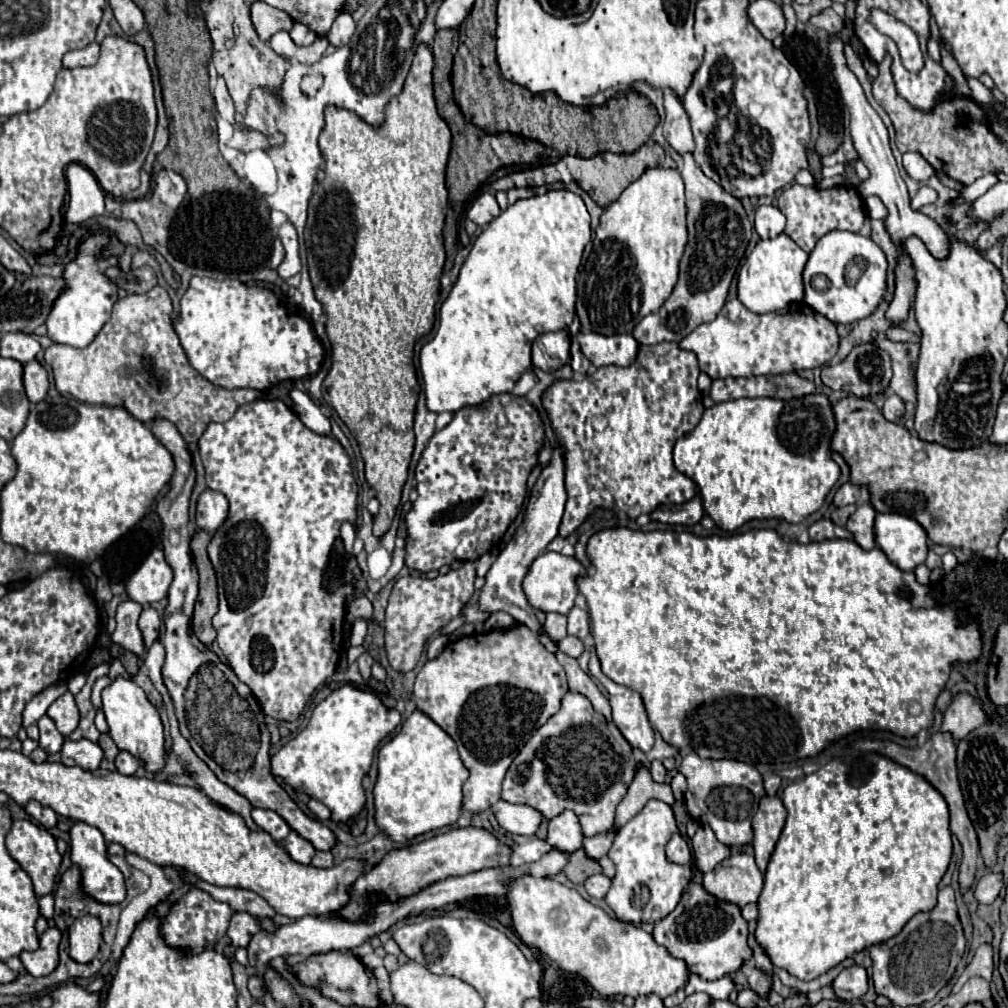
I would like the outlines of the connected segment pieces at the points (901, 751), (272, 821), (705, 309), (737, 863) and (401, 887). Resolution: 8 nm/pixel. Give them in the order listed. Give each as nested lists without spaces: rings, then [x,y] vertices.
[[[937,731],[933,735],[929,735],[929,739],[925,741],[923,747],[901,747],[893,741],[881,741],[881,739],[857,739],[851,743],[851,749],[861,749],[861,751],[877,751],[877,753],[883,753],[887,755],[889,759],[909,767],[911,771],[923,775],[947,801],[949,805],[949,811],[951,811],[951,833],[957,835],[959,843],[963,845],[963,861],[961,861],[961,869],[959,869],[959,885],[961,885],[961,891],[967,891],[971,885],[973,885],[973,879],[975,879],[975,869],[977,869],[977,863],[979,863],[979,841],[977,841],[977,833],[967,817],[967,811],[965,811],[965,803],[963,803],[963,795],[961,795],[961,789],[959,789],[959,783],[957,783],[957,767],[955,767],[955,741],[953,741],[953,735],[947,733],[947,731]]]
[[[253,809],[251,813],[253,821],[263,829],[267,831],[275,841],[281,841],[289,835],[289,825],[285,823],[285,819],[281,819],[275,811],[269,811],[269,809]]]
[[[691,153],[683,155],[681,177],[685,183],[689,239],[679,263],[679,281],[665,305],[657,313],[647,315],[635,327],[633,337],[641,345],[655,345],[663,341],[679,343],[697,325],[713,321],[713,317],[717,317],[725,305],[729,285],[753,233],[753,225],[749,223],[741,201],[731,193],[725,193],[725,189],[721,189],[721,185],[717,185],[713,179],[705,177]]]
[[[739,851],[739,853],[729,855],[727,859],[723,859],[721,865],[715,867],[713,871],[705,873],[703,875],[703,885],[717,899],[723,899],[723,901],[735,903],[739,907],[745,907],[747,903],[755,903],[759,899],[761,889],[763,889],[763,873],[755,865],[755,857],[753,855],[749,855],[745,851]]]
[[[477,827],[451,829],[449,833],[409,845],[405,849],[389,851],[379,865],[375,865],[371,871],[367,871],[365,877],[357,879],[351,903],[345,907],[345,911],[337,911],[337,915],[341,915],[343,919],[349,919],[349,921],[355,921],[359,917],[365,917],[367,907],[369,907],[365,897],[369,897],[369,893],[377,891],[377,893],[383,893],[385,899],[395,901],[401,897],[409,897],[409,895],[417,893],[419,889],[427,887],[439,879],[451,877],[451,875],[467,875],[467,873],[481,871],[487,867],[505,867],[505,865],[509,865],[509,857],[511,857],[511,849],[505,843],[501,843],[499,839],[495,839],[485,829],[477,829]]]

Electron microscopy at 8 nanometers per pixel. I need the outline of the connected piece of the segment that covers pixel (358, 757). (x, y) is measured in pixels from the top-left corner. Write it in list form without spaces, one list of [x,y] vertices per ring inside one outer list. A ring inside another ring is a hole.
[[[343,685],[331,691],[331,695],[325,697],[321,703],[317,703],[307,727],[299,731],[297,737],[287,741],[271,757],[271,773],[281,777],[295,791],[307,793],[309,797],[323,801],[331,809],[333,821],[347,821],[351,817],[357,817],[357,813],[365,805],[365,791],[361,779],[371,767],[377,743],[385,739],[399,723],[401,723],[401,713],[397,709],[387,709],[373,691],[363,691],[353,685]]]

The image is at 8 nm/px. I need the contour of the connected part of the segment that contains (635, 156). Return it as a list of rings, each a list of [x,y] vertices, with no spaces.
[[[655,143],[655,145],[643,145],[639,151],[635,151],[631,155],[599,153],[595,157],[591,157],[591,159],[581,159],[581,157],[565,155],[561,161],[569,169],[571,179],[577,181],[583,191],[593,193],[593,201],[597,201],[599,207],[607,207],[609,203],[613,203],[625,191],[625,187],[629,187],[633,181],[637,181],[637,177],[641,177],[641,173],[645,173],[645,169],[661,165],[663,159],[665,159],[665,153]]]

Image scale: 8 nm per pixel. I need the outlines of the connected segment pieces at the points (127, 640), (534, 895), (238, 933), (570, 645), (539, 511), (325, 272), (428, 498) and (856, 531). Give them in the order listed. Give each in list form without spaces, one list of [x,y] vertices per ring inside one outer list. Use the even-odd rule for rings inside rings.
[[[123,601],[119,607],[117,607],[117,629],[113,631],[111,639],[113,643],[121,645],[123,649],[139,655],[145,651],[145,645],[143,645],[143,637],[141,637],[141,631],[137,627],[137,619],[139,619],[139,613],[143,611],[143,607],[135,601]],[[139,641],[141,641],[141,651],[135,651],[135,647],[139,647]]]
[[[529,873],[511,879],[507,887],[507,909],[521,941],[529,947],[537,947],[563,971],[587,979],[601,997],[641,997],[655,993],[665,999],[685,989],[689,977],[685,961],[657,945],[651,933],[609,917],[601,907],[583,899],[573,887]],[[633,953],[639,953],[639,957],[633,957]]]
[[[235,913],[231,923],[229,923],[229,929],[227,929],[227,937],[231,939],[231,943],[235,947],[247,947],[251,937],[255,933],[259,933],[259,923],[253,915],[249,913]]]
[[[567,635],[565,639],[561,639],[557,645],[559,645],[559,651],[563,651],[565,655],[569,655],[569,657],[573,657],[573,659],[579,659],[581,653],[585,651],[581,639],[577,639],[577,637],[569,637],[569,635]]]
[[[557,447],[553,457],[551,457],[549,467],[545,467],[541,471],[541,477],[537,479],[537,483],[535,483],[535,487],[531,491],[531,499],[527,503],[523,523],[517,527],[515,537],[499,553],[497,561],[491,565],[491,569],[485,575],[485,585],[479,591],[479,609],[481,611],[487,611],[487,613],[505,611],[505,613],[513,615],[519,623],[525,623],[533,633],[539,631],[535,609],[527,603],[525,593],[521,589],[521,583],[523,583],[523,577],[529,571],[529,565],[557,537],[559,525],[561,525],[561,517],[563,517],[563,509],[565,509],[565,501],[567,501],[567,491],[565,491],[565,485],[563,485],[563,453]]]
[[[419,43],[403,91],[385,107],[385,121],[373,129],[357,113],[335,105],[325,107],[325,127],[319,137],[325,177],[309,199],[305,247],[309,275],[319,303],[327,315],[325,333],[333,347],[333,365],[323,381],[323,399],[337,411],[359,443],[365,461],[365,479],[375,489],[381,507],[373,533],[383,535],[397,511],[401,489],[413,453],[415,403],[419,395],[413,365],[413,343],[427,335],[435,321],[439,277],[445,263],[443,221],[447,209],[445,165],[451,149],[451,131],[439,117],[433,99],[433,53]]]
[[[501,393],[493,395],[481,407],[465,407],[457,411],[453,421],[431,437],[417,463],[417,499],[411,503],[411,509],[405,515],[405,565],[413,571],[427,573],[431,569],[451,565],[453,561],[475,561],[491,551],[491,543],[497,543],[503,537],[523,507],[527,477],[531,467],[539,463],[537,457],[543,443],[543,421],[537,409],[525,397]]]
[[[865,503],[865,505],[859,505],[857,511],[847,521],[847,529],[855,535],[855,541],[863,549],[873,549],[875,547],[875,533],[873,533],[875,515],[877,515],[877,511],[873,509],[873,505]]]

